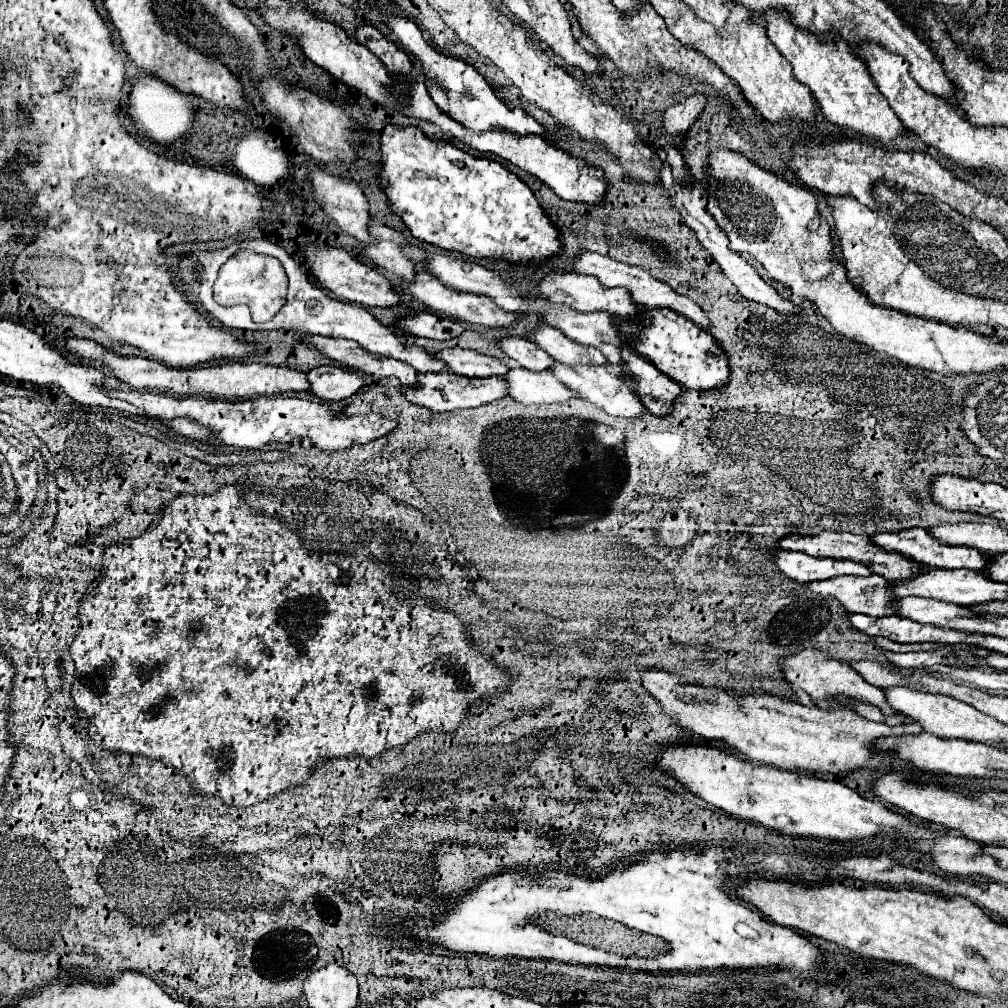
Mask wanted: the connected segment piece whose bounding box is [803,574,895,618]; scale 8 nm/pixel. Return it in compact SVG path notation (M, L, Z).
M877 574L837 576L833 580L815 580L803 586L815 594L837 598L847 612L859 612L875 618L893 614L889 602L895 598L887 592L887 580Z

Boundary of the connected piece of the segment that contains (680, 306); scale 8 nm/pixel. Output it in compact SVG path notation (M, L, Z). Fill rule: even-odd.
M579 250L577 258L575 258L575 272L579 274L591 274L591 276L597 276L599 282L607 288L613 288L613 286L623 286L629 290L629 294L633 294L633 300L637 300L637 304L641 306L647 306L647 308L671 308L675 310L677 314L693 320L697 326L701 328L707 328L709 326L709 320L707 316L703 314L703 310L691 302L687 296L681 296L677 294L675 290L671 290L665 282L659 282L657 278L653 278L647 270L641 270L637 266L631 266L631 264L623 264L623 262L617 262L617 260L611 260L611 258L605 258L601 254L595 254L595 252L589 252L589 250Z

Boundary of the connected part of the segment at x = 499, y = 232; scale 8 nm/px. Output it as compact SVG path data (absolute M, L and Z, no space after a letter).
M385 124L385 128L379 134L381 134L379 144L381 164L377 182L383 194L387 196L389 208L405 222L405 226L413 232L413 238L427 244L435 244L443 250L463 252L467 256L477 258L491 256L517 264L527 264L529 260L545 262L547 258L551 258L561 250L559 232L541 210L531 188L499 162L487 158L475 158L449 142L431 140L417 126L401 128L395 124Z

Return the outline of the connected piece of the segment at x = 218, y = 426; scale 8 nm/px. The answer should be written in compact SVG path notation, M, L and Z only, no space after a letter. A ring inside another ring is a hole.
M105 390L105 394L113 398L123 398L129 404L143 410L147 418L161 418L161 420L175 420L181 416L189 416L191 420L197 420L197 424L205 424L213 436L217 436L217 442L223 446L235 446L243 450L259 450L269 442L293 442L295 438L309 438L317 448L321 450L341 450L349 448L355 442L365 444L371 442L389 430L395 428L395 420L381 418L377 414L365 414L365 416L335 416L327 406L299 400L299 398L283 398L283 396L271 396L271 398L249 398L249 400L215 400L215 398L203 398L203 396L187 396L187 398L175 398L167 394L157 392L119 392L119 390Z

